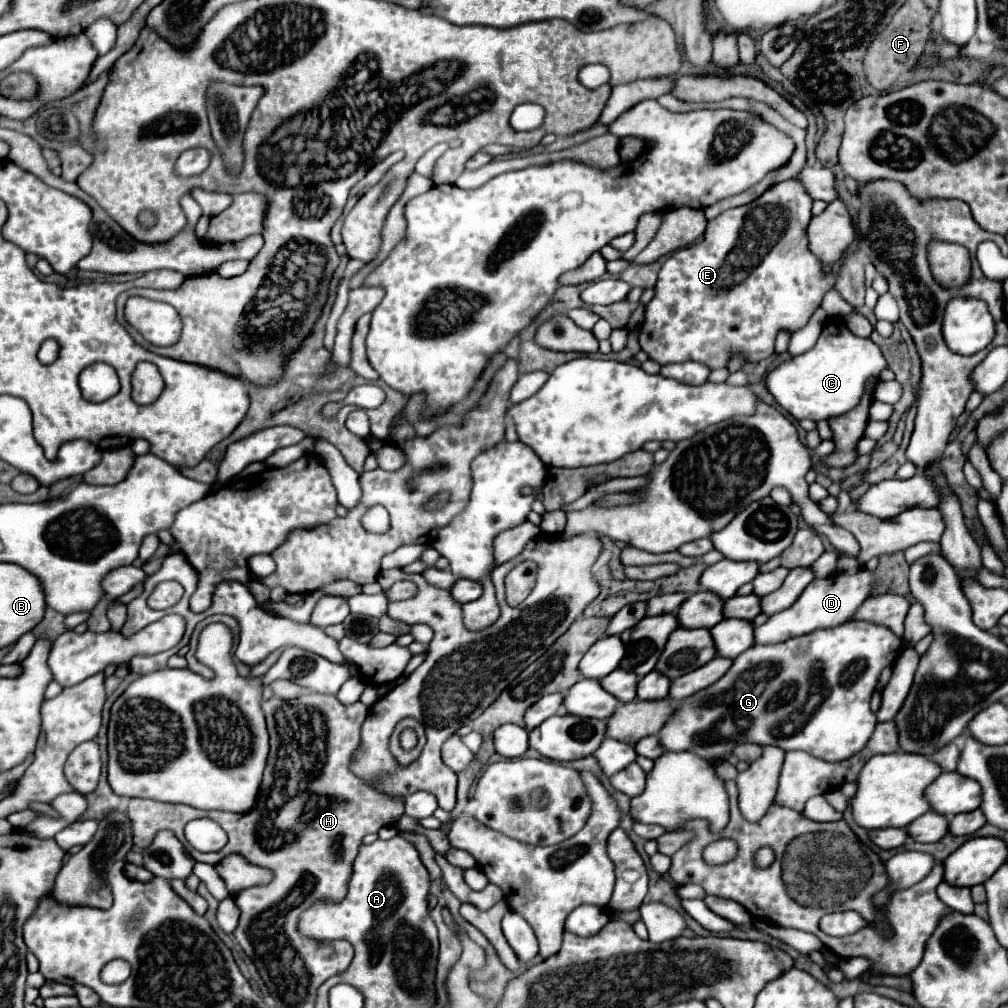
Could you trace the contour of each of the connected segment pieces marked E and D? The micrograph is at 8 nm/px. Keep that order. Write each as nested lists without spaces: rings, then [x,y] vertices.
[[[785,180],[781,184],[775,184],[773,188],[769,188],[763,196],[759,196],[757,200],[739,206],[739,208],[731,208],[725,210],[723,214],[719,214],[717,218],[707,222],[707,230],[705,230],[705,238],[689,248],[681,248],[677,250],[673,256],[667,258],[667,262],[663,264],[663,268],[659,270],[659,278],[655,284],[655,296],[651,298],[651,302],[645,306],[645,320],[637,329],[639,344],[641,350],[647,352],[647,356],[651,360],[655,360],[657,364],[671,364],[671,362],[687,362],[687,360],[695,360],[695,362],[703,362],[707,364],[707,368],[717,370],[717,368],[727,368],[727,358],[731,358],[731,350],[735,350],[735,354],[739,354],[745,362],[761,362],[765,358],[769,358],[773,354],[773,344],[775,344],[775,336],[781,328],[787,328],[791,332],[803,328],[811,314],[819,308],[823,294],[833,288],[835,284],[835,276],[825,276],[821,272],[821,264],[819,260],[807,250],[807,236],[805,236],[805,228],[811,220],[811,216],[807,218],[807,212],[811,212],[811,198],[807,196],[807,192],[803,190],[801,184],[797,184],[795,180]]]
[[[861,570],[855,576],[835,574],[825,580],[813,580],[801,592],[801,598],[797,598],[793,606],[773,614],[763,626],[755,628],[755,644],[779,644],[787,638],[797,638],[819,628],[841,626],[853,618],[855,610],[859,610],[859,606],[869,596],[871,586],[873,586],[873,574],[869,570]]]

